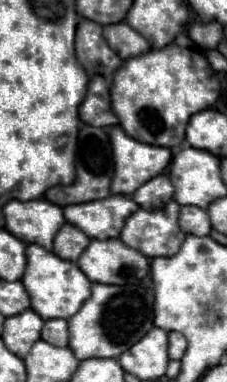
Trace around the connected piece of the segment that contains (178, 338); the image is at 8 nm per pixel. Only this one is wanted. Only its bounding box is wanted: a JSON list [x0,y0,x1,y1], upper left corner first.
[169,332,187,360]

